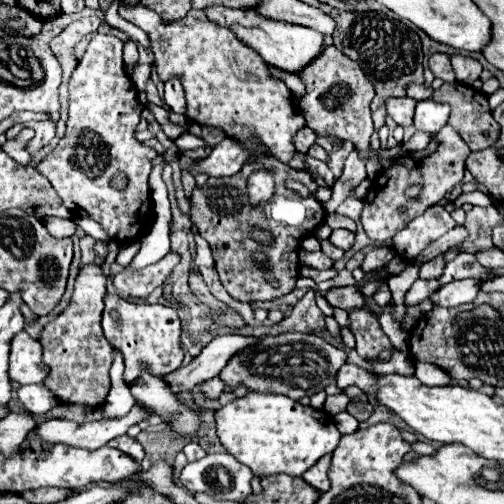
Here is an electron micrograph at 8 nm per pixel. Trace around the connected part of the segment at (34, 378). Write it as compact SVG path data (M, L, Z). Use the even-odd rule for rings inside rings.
M24 330L12 338L10 346L10 380L18 384L40 384L48 374L48 368L42 364L40 342L28 336Z

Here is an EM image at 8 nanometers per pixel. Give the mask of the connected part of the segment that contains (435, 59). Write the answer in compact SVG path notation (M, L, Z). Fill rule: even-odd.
M442 52L432 54L430 60L428 60L428 66L430 66L430 70L432 70L432 74L434 74L436 78L442 78L444 82L456 80L456 78L454 78L454 70L452 70L452 66L450 66L450 58L448 58L446 54L442 54Z

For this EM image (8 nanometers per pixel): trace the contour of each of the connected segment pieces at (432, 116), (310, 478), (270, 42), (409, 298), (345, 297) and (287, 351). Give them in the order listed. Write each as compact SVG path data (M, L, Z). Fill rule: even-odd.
M422 100L416 104L414 128L420 132L436 134L448 122L448 114L450 114L448 104L438 104L434 100Z
M328 454L328 456L322 456L320 458L320 462L316 462L302 478L308 482L308 484L312 484L312 486L316 486L316 490L318 492L328 492L330 490L330 478L328 478L328 468L330 468L330 460L332 460L332 454Z
M212 4L212 6L204 8L204 14L214 24L230 28L234 32L234 36L244 46L250 46L252 50L256 50L268 64L278 66L278 68L288 70L288 72L298 74L300 68L310 64L320 54L320 50L324 46L320 32L316 32L312 28L306 28L306 26L266 18L266 16L258 14L256 10L242 10L242 8L228 8L228 6L222 6L222 4Z
M418 278L414 284L412 284L412 288L406 292L406 296L404 296L404 306L408 308L408 306L416 306L416 304L420 304L422 300L426 300L428 296L430 296L430 292L434 292L434 290L438 290L438 282L436 280L422 280L422 278Z
M344 286L344 288L330 288L324 296L330 306L336 308L362 308L364 306L364 296L356 286Z
M288 332L278 336L264 336L256 346L238 352L228 362L228 366L224 366L220 378L228 386L244 384L248 390L276 392L292 400L300 400L334 384L336 372L344 362L346 362L344 350L328 344L326 340L308 332L306 334Z

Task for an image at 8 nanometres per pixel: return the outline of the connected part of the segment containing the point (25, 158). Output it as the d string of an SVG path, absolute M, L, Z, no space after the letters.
M10 140L4 144L4 150L10 158L14 158L18 164L22 166L28 166L30 162L30 154L24 150L24 142L22 140Z

